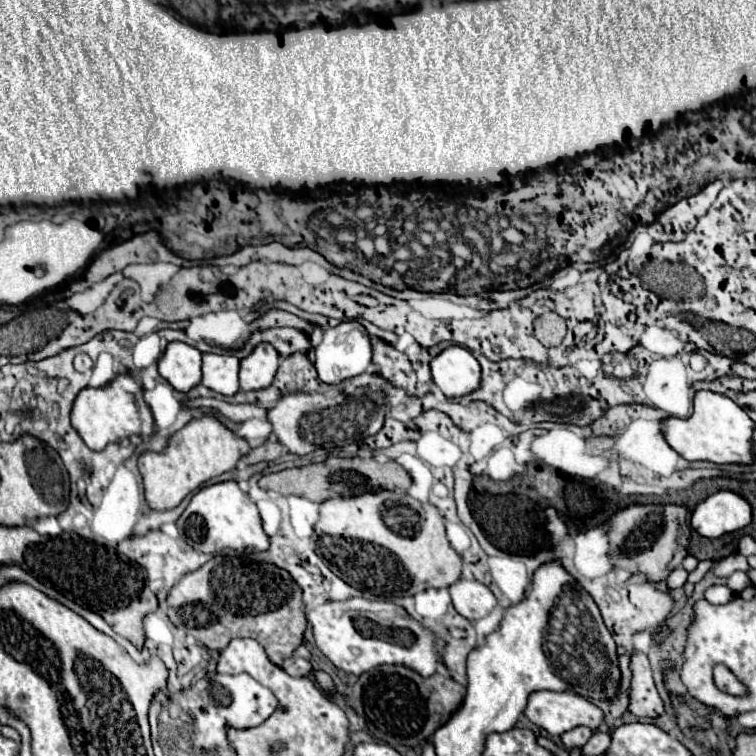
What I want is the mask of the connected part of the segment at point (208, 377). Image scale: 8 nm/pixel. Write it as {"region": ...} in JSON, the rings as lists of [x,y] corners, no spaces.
{"region":[[[204,354],[202,384],[222,396],[234,396],[238,392],[238,358],[230,354]]]}

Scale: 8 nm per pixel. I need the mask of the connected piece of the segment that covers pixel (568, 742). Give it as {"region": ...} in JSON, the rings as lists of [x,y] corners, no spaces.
{"region":[[[578,726],[578,728],[572,728],[572,730],[564,732],[564,734],[560,736],[560,740],[562,740],[562,746],[570,750],[570,748],[580,748],[580,746],[584,746],[590,736],[592,736],[592,730],[590,730],[590,728]]]}

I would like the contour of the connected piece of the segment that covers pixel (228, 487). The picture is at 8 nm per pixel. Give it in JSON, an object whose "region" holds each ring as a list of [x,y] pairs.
{"region":[[[232,480],[206,486],[196,492],[190,506],[178,518],[176,526],[186,536],[186,540],[190,540],[190,546],[204,554],[212,554],[224,548],[236,552],[266,552],[270,548],[256,504]]]}

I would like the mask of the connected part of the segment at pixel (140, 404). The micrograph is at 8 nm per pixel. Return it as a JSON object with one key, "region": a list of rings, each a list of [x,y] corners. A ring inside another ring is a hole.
{"region":[[[120,374],[102,388],[84,388],[74,400],[72,426],[90,450],[104,450],[108,444],[130,436],[148,438],[154,432],[154,418],[142,394],[142,386],[130,374]]]}

